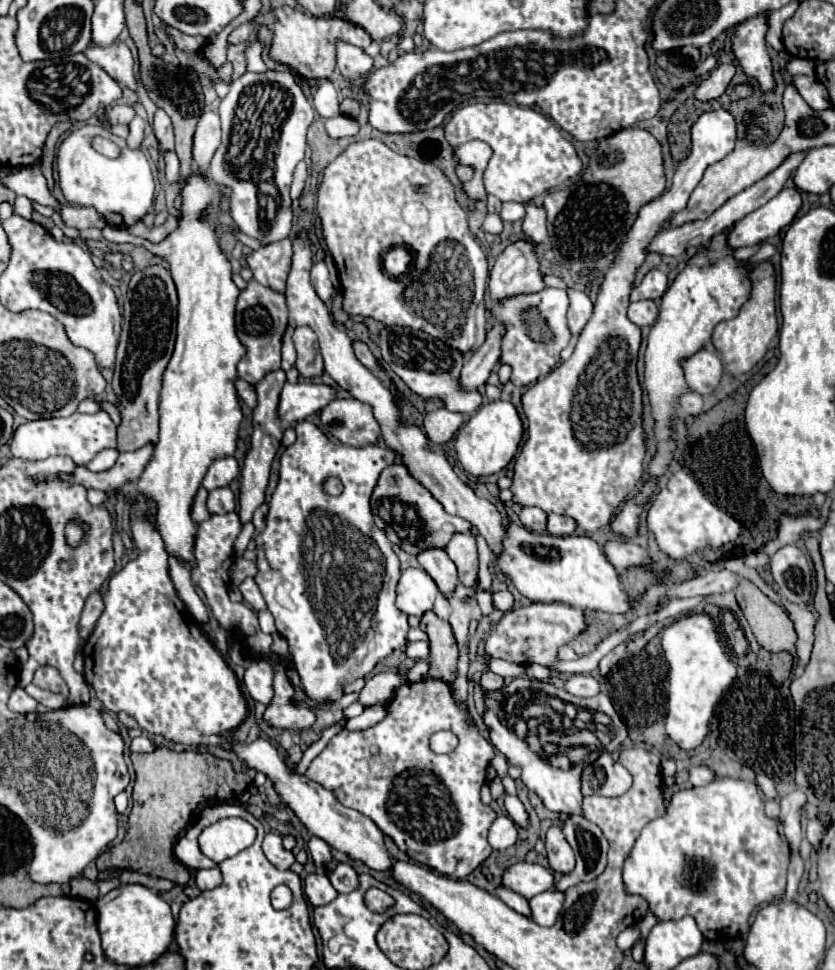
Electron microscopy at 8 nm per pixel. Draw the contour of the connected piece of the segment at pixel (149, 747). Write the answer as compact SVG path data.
M136 737L136 739L132 739L132 743L130 743L130 751L140 751L140 753L150 753L150 751L154 751L156 749L156 745L148 739L148 737Z

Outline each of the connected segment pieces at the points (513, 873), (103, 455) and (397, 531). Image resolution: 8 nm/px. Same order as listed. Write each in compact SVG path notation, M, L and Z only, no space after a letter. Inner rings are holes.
M516 863L512 865L504 877L502 883L506 889L522 895L524 899L532 899L538 893L544 893L556 885L554 871L546 869L538 863Z
M106 449L106 451L100 451L86 467L94 473L102 473L102 471L108 471L118 459L118 451L116 449Z
M394 463L380 473L370 507L376 527L382 529L392 543L400 545L406 553L412 555L418 555L428 547L446 547L454 533L470 531L470 523L466 519L448 515L444 507L400 463Z

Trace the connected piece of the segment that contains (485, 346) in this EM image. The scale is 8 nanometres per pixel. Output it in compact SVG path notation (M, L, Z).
M494 325L486 333L486 341L482 343L482 347L478 347L478 351L474 351L474 355L470 357L470 361L466 361L462 369L460 383L464 389L480 389L486 383L490 371L494 369L502 355L500 341L504 333L506 333L504 325Z

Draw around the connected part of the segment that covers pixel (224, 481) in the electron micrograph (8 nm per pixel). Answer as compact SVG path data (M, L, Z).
M224 457L224 459L218 459L210 465L206 477L204 477L204 487L208 491L212 489L218 489L218 487L226 487L230 485L230 481L238 475L238 463L234 457Z

